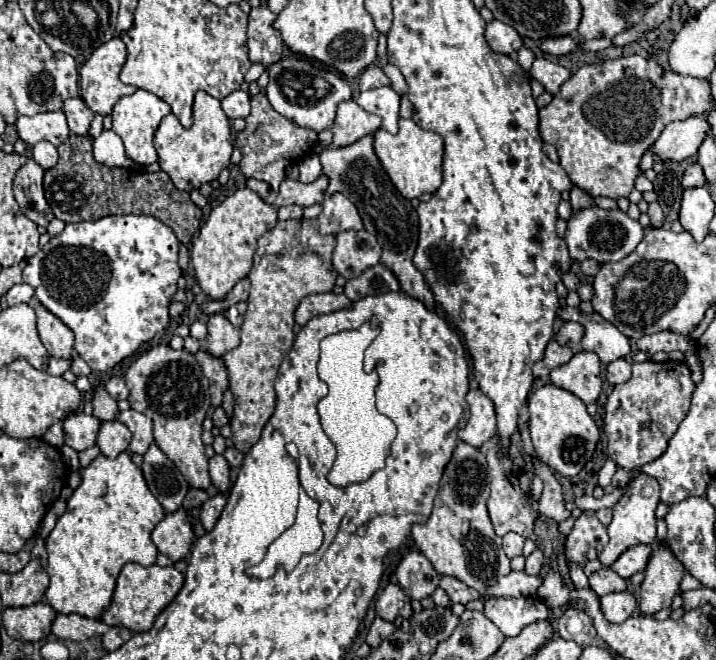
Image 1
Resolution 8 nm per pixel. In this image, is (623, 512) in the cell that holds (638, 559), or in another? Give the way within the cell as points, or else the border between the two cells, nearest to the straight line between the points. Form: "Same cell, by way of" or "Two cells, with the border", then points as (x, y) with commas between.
Two cells, with the border (612, 568), (617, 558), (620, 558), (620, 555), (630, 549), (630, 547), (641, 544), (654, 545)

